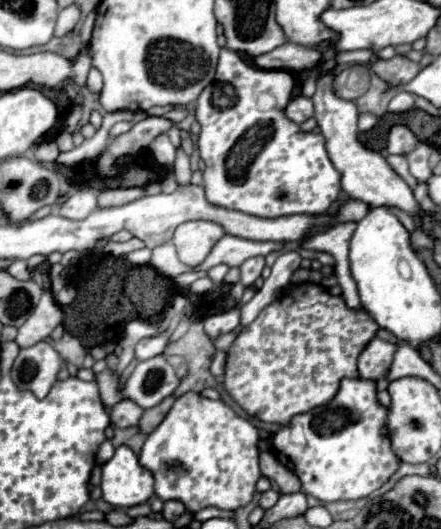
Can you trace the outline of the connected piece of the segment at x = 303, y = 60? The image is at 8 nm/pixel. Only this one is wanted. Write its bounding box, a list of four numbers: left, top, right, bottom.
[255,42,323,72]

